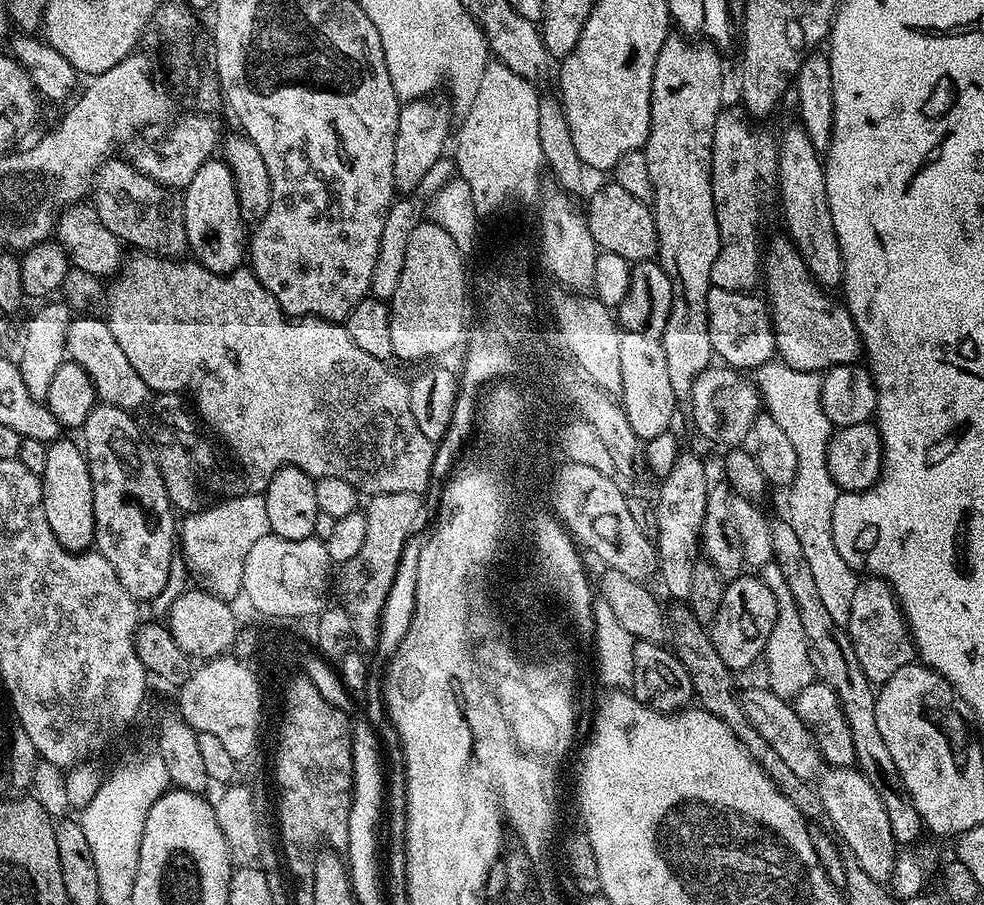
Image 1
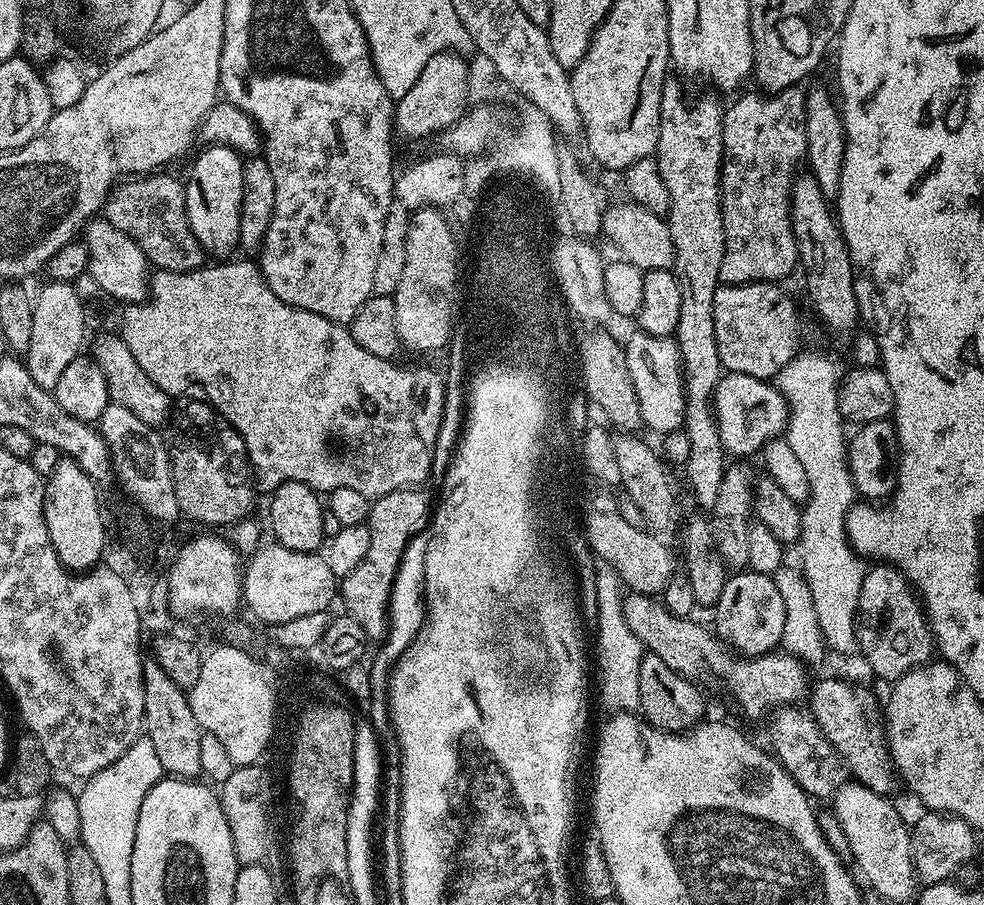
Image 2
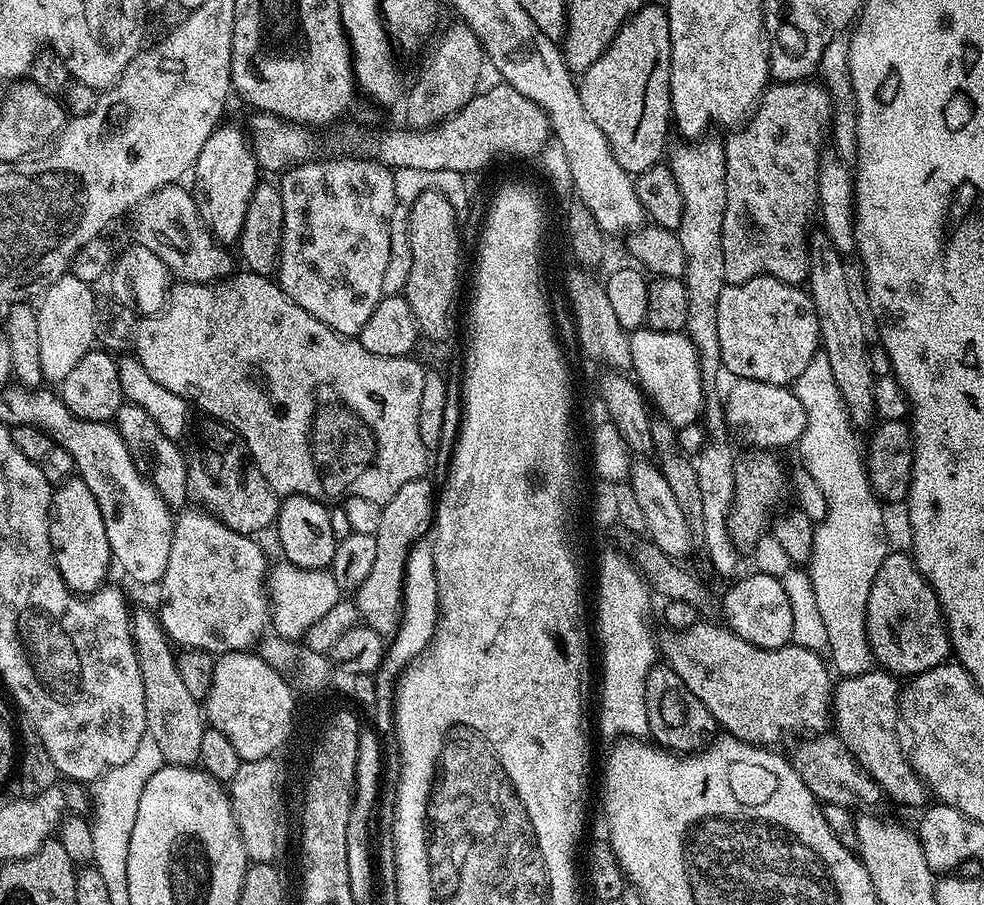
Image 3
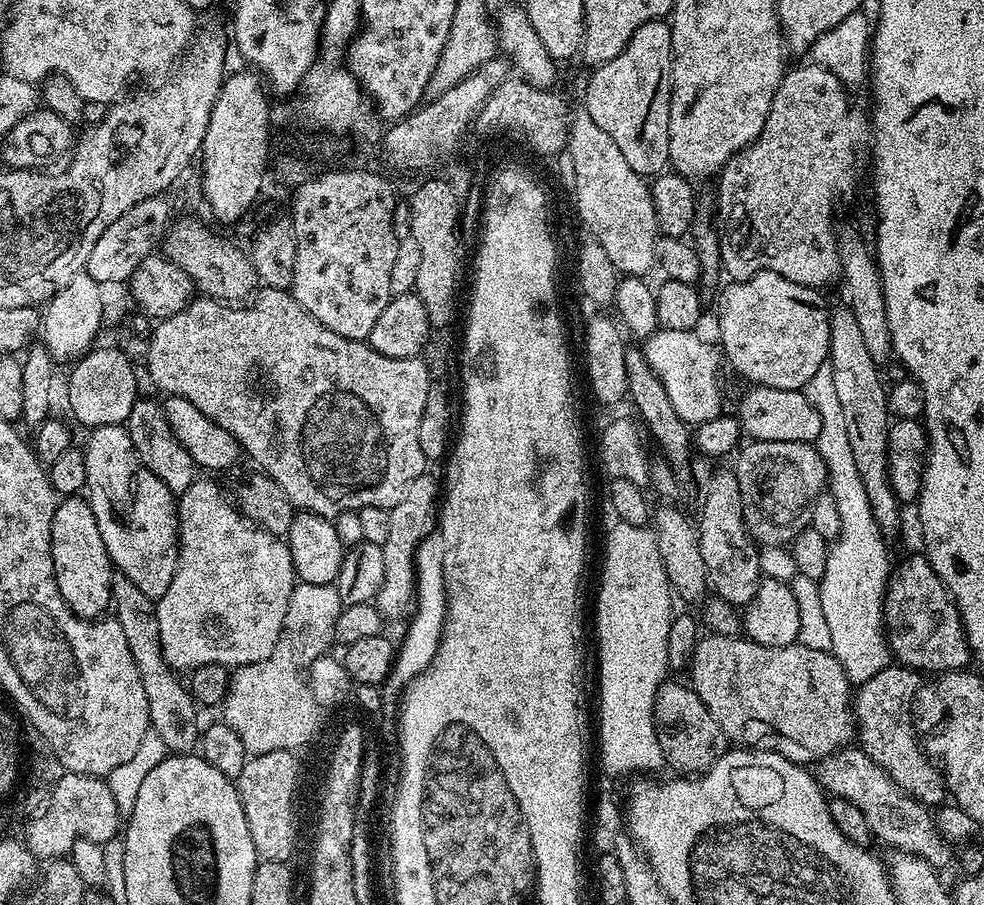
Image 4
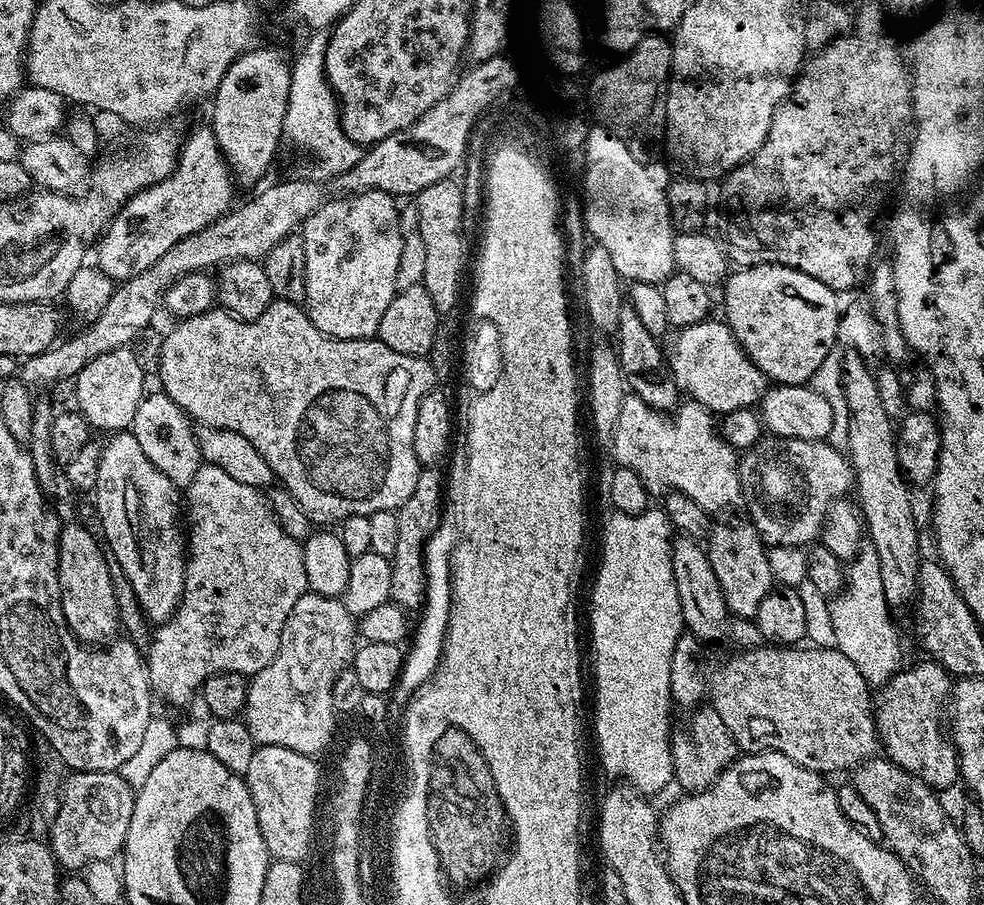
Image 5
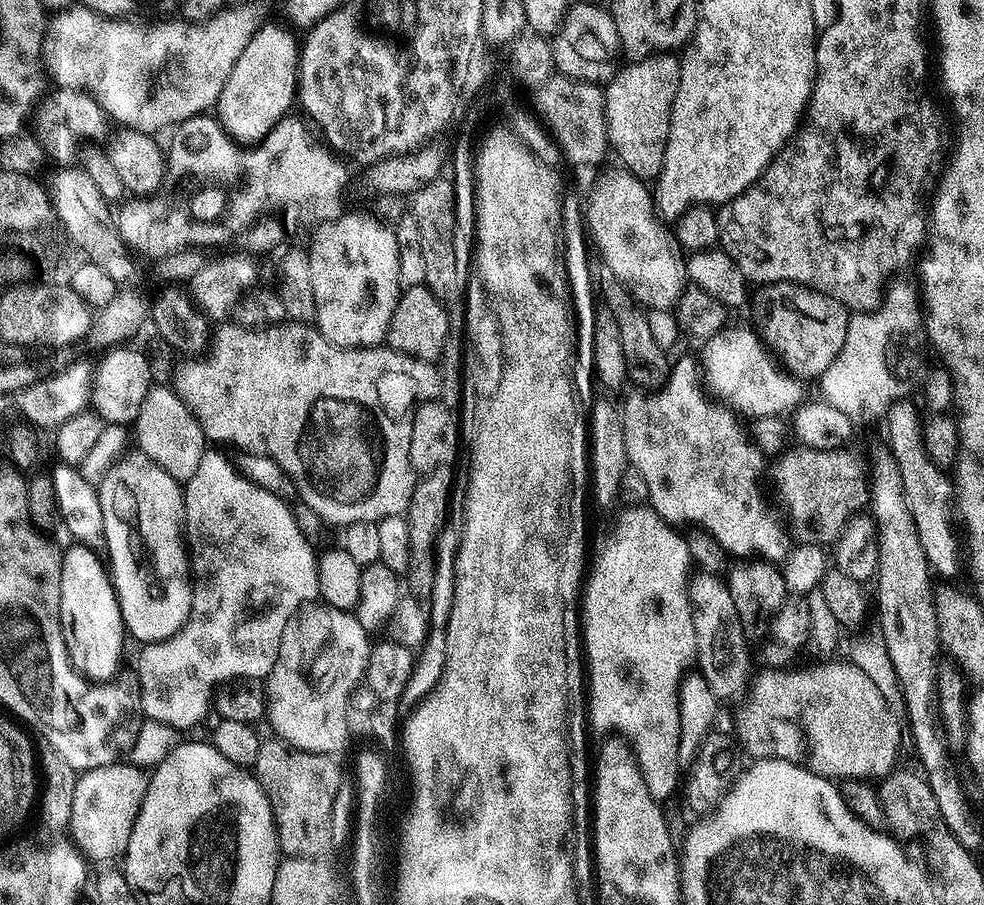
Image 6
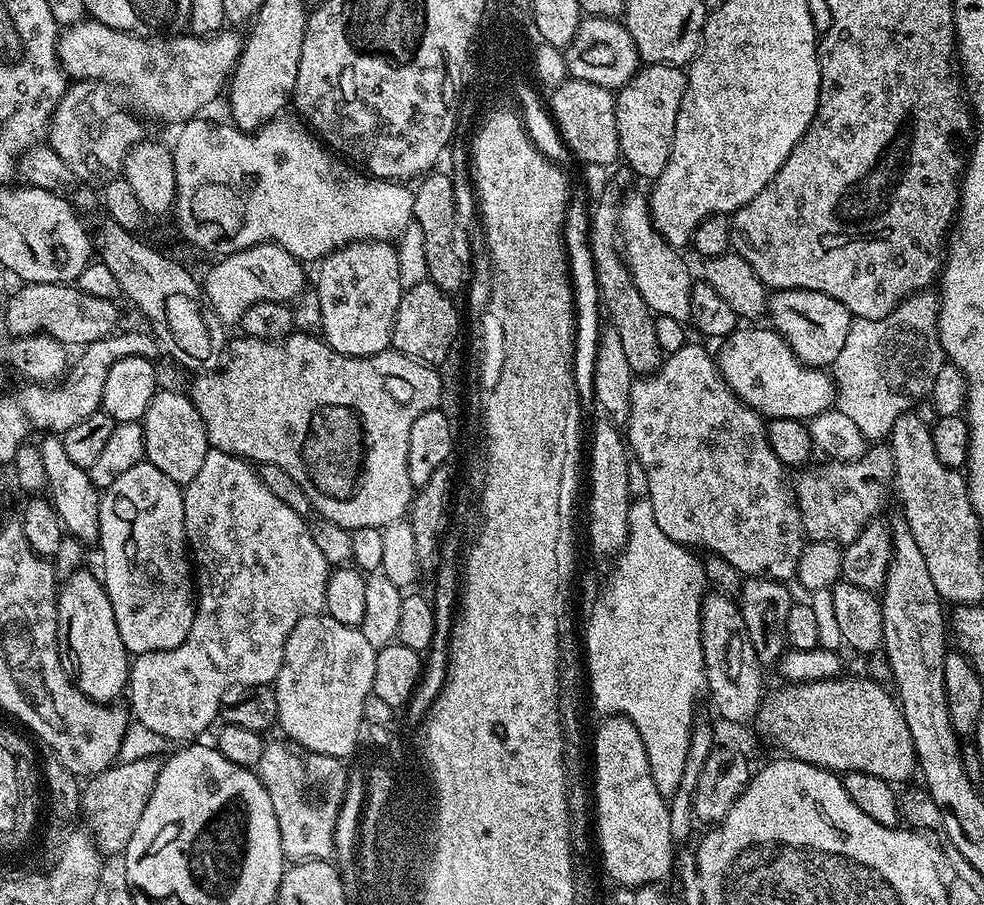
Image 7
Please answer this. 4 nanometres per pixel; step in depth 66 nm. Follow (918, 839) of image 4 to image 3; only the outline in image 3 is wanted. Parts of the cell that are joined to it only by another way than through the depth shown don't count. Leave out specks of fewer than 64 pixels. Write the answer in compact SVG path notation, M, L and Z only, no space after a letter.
M821 734L805 739L795 745L796 753L790 756L792 768L806 782L806 790L814 794L821 805L825 804L876 804L882 800L880 787L862 770L862 766L846 750L846 746L835 734Z

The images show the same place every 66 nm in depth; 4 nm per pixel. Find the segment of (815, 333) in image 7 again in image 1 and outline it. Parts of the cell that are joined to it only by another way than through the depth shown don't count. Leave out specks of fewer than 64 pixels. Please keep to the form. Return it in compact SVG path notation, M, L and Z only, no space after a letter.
M712 288L706 294L706 310L708 311L712 351L719 359L720 356L724 359L721 361L727 367L737 370L754 370L776 356L776 335L772 329L772 314L768 310L767 303L761 297L759 300L756 294L752 292L735 292L734 290Z

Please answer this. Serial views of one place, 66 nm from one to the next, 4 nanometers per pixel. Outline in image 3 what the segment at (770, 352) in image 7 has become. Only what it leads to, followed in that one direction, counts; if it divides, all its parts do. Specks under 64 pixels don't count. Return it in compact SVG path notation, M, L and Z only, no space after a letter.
M645 326L635 329L629 335L628 341L632 359L631 371L636 372L635 379L645 397L650 401L651 407L653 409L656 407L660 411L659 419L677 430L697 423L704 411L704 383L700 377L700 359L687 335L684 332L659 332L651 326Z

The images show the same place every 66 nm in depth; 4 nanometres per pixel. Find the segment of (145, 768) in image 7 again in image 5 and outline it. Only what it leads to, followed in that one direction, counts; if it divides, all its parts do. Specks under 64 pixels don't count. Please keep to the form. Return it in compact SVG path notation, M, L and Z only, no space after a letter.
M72 772L64 781L60 809L50 829L50 847L57 865L80 870L91 860L112 860L126 842L135 801L136 792L119 772Z

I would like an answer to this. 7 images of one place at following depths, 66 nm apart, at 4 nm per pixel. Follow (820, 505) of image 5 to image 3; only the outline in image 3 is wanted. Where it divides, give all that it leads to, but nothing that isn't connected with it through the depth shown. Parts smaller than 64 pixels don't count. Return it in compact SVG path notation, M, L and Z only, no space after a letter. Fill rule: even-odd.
M748 448L741 451L734 466L734 498L732 509L728 515L728 533L734 546L741 550L755 548L760 537L765 535L769 527L768 508L772 508L786 492L786 472L780 465L775 451L766 448ZM766 527L767 528L764 528Z

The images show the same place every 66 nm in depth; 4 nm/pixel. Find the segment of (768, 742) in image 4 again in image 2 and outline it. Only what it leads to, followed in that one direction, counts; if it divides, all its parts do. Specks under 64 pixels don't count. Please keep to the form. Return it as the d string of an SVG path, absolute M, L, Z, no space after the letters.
M638 592L624 596L624 617L630 634L644 644L651 655L662 658L674 674L693 682L707 676L728 688L734 703L748 720L763 721L773 710L795 705L810 688L809 669L797 658L783 650L773 650L766 656L741 656L732 651L711 627L703 628L695 618L675 616L655 595Z

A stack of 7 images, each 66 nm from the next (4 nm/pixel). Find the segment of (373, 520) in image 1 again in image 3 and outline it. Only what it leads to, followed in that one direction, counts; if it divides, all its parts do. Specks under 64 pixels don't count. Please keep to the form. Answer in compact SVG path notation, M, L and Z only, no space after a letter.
M428 478L414 482L406 482L394 498L390 498L381 510L381 522L375 534L378 554L374 558L374 570L370 578L354 592L354 601L360 612L360 619L369 628L385 638L391 638L402 622L404 613L404 579L406 578L406 562L411 547L419 539L427 537L434 524L436 502L438 496L432 492L432 484Z

